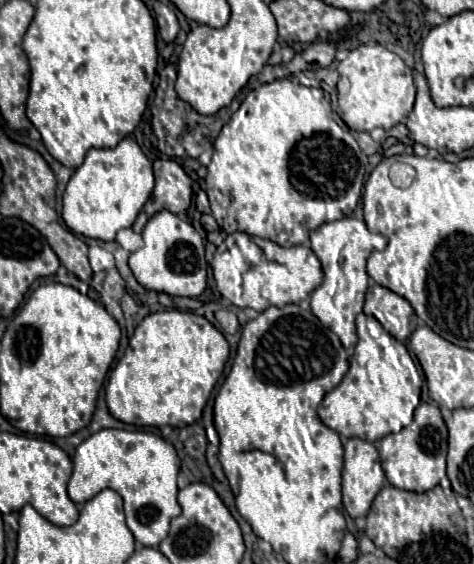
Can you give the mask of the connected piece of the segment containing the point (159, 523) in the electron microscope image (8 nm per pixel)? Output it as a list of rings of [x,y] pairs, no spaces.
[[[100,430],[84,440],[74,454],[74,472],[68,482],[68,496],[82,504],[96,496],[100,490],[116,490],[124,498],[124,512],[128,528],[142,546],[158,548],[168,536],[168,524],[180,514],[176,502],[180,458],[170,442],[162,436],[142,430]]]

